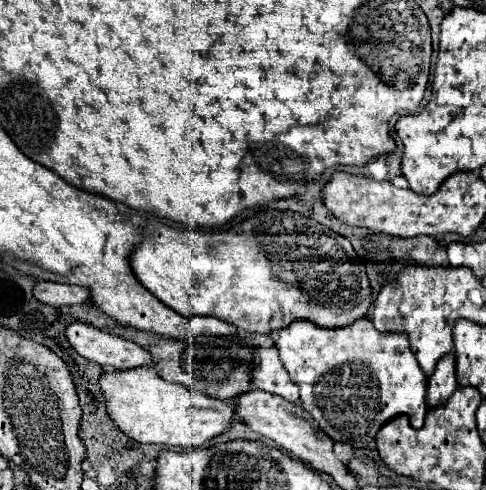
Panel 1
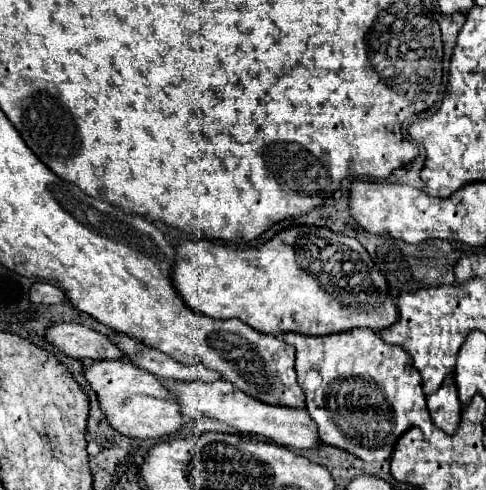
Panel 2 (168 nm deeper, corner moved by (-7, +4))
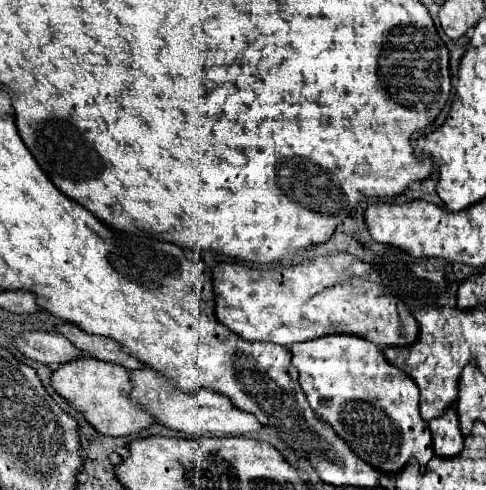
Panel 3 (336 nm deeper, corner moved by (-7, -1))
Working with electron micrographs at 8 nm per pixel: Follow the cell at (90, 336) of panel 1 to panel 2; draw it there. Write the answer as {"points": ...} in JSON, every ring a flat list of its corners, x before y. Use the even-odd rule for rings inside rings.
{"points":[[53,324,47,330,47,340,61,348,67,356,79,360,119,360,125,358,117,344,83,324]]}

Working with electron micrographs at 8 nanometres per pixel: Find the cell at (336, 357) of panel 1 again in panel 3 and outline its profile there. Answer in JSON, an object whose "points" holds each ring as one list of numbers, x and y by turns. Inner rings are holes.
{"points":[[331,335,331,337,319,337,315,341,303,341,303,343,295,343,289,347,293,353,293,367,299,371,299,383,307,395,307,401,311,405,311,409,315,409,315,413,319,413,319,417,323,417,323,421,327,421,335,433,339,433,339,437,343,437,347,441,347,445,351,445,351,449,355,453,359,453,359,457,363,457,367,463,375,465,379,471,383,473,399,473,409,459,417,459,419,465,427,465,427,461,433,457,433,445,431,445,431,433,427,423,421,419,419,415,419,389,415,385,415,381,411,381,411,377,405,377,405,373,399,367,393,367,387,363,387,359,383,357,383,349,371,345,371,341,363,341,361,337,347,337,347,335]]}

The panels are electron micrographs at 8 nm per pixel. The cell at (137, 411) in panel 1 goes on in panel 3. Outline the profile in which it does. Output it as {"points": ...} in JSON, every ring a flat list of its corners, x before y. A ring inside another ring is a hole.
{"points":[[77,357,69,363,59,365,53,375,51,375,51,387,75,409,79,411,91,427,95,427,101,435,133,435,139,433,141,429,147,429,151,423,151,415,143,409,139,409,131,397,131,381,127,369,99,361,99,359,87,359,87,357]]}

